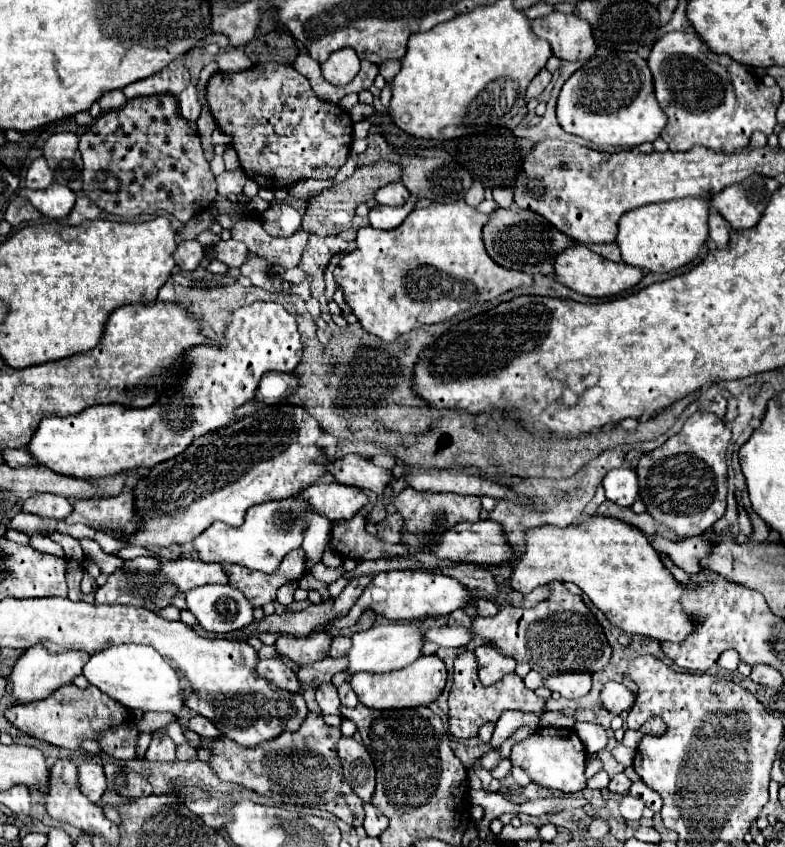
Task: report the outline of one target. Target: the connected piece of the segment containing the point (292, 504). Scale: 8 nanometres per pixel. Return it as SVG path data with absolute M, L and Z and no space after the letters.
M287 497L281 501L269 501L255 505L247 511L241 527L229 527L213 523L203 535L195 537L195 557L205 563L237 563L263 573L273 573L289 551L295 551L303 543L303 531L307 529L305 513L313 513L311 505L299 497Z

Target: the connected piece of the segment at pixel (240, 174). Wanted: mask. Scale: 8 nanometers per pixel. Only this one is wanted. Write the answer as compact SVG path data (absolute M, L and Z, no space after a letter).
M235 169L235 171L223 171L221 175L217 175L217 191L221 195L239 195L243 191L243 185L247 181L247 175L243 169Z

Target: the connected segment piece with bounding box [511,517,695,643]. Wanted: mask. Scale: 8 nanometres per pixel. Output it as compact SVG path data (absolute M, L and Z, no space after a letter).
M593 517L587 523L569 525L565 529L551 527L551 525L537 527L527 531L525 539L527 539L527 547L521 553L521 561L513 565L511 587L515 591L529 593L539 585L547 585L551 581L561 581L561 583L571 581L579 585L581 591L593 601L593 605L599 607L607 615L607 619L625 633L631 635L639 633L659 641L683 643L695 631L693 617L681 607L681 595L683 595L681 583L669 573L669 569L659 559L659 553L651 547L645 533L639 531L637 527L627 525L613 517Z

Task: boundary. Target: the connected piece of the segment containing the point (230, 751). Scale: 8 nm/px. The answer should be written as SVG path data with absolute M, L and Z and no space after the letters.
M307 713L297 731L285 731L275 739L259 743L257 747L239 747L235 741L221 737L209 749L209 767L221 781L237 783L259 795L273 799L277 805L307 805L333 813L347 825L363 825L363 801L353 793L343 777L343 767L337 757L337 741L341 739L339 727L329 727L319 713Z

